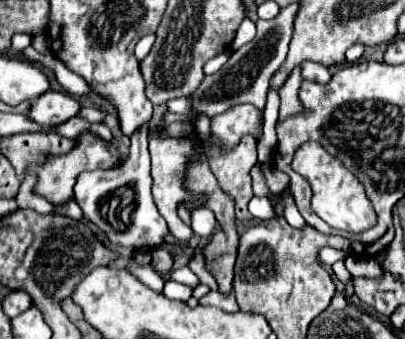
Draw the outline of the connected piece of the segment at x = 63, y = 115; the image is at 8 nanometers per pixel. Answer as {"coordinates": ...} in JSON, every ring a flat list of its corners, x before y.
{"coordinates":[[47,91,31,103,31,107,27,111,27,117,33,123,41,125,43,129,49,129,53,125,61,125,67,119,75,117,79,109,81,109,79,101,73,99,71,95,61,93,61,91,59,93,57,91]]}

